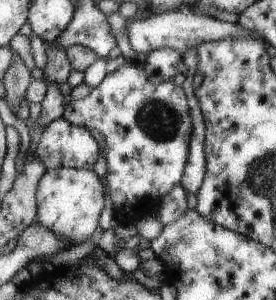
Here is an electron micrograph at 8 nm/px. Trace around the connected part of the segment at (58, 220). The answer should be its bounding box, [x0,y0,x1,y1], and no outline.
[34,167,104,246]

